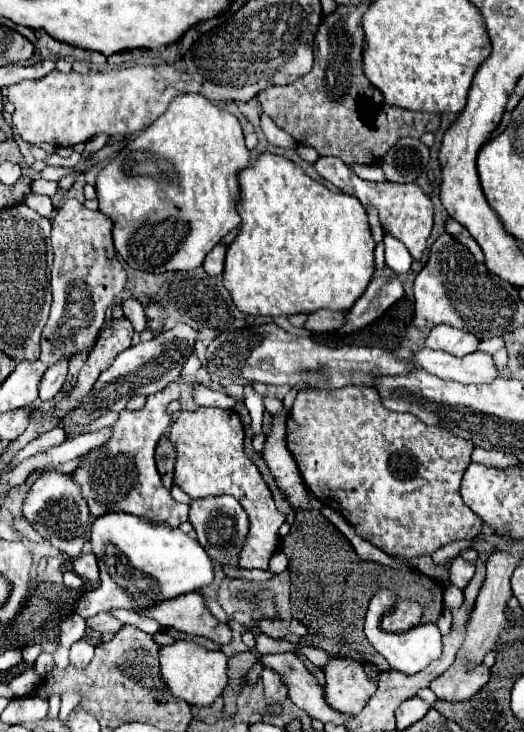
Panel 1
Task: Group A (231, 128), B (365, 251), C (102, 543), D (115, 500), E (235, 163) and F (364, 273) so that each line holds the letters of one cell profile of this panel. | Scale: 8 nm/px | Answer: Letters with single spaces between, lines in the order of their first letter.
A E
B F
C
D

